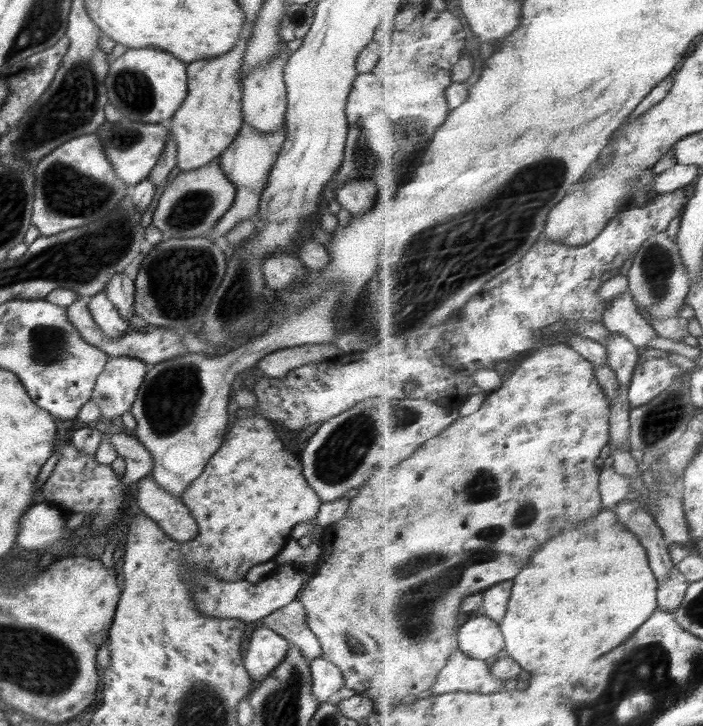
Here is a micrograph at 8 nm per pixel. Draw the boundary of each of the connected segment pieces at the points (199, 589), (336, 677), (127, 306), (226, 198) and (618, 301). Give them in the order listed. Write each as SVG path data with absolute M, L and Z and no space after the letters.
M282 563L276 568L276 574L270 576L268 580L262 580L258 584L248 584L246 579L238 582L224 582L212 576L198 576L198 584L196 588L196 602L198 608L206 614L206 616L220 616L224 619L240 619L244 622L254 623L279 608L286 606L299 596L299 592L304 582L304 574L300 567L292 563Z
M324 657L309 661L313 696L322 703L328 703L330 697L344 687L341 671Z
M124 271L116 272L110 280L108 280L104 294L110 302L114 303L119 316L126 322L135 316L134 300L135 300L135 283L126 275Z
M209 162L194 171L181 172L168 182L158 200L151 223L168 239L203 237L232 207L235 196L236 188L224 175L222 167L218 162Z
M629 289L626 292L618 295L611 301L609 310L605 313L605 326L611 332L618 332L622 336L626 336L628 340L632 340L640 350L646 350L649 348L648 344L654 342L659 336L659 332L655 329L652 322L639 310L639 307L634 300L632 291Z

